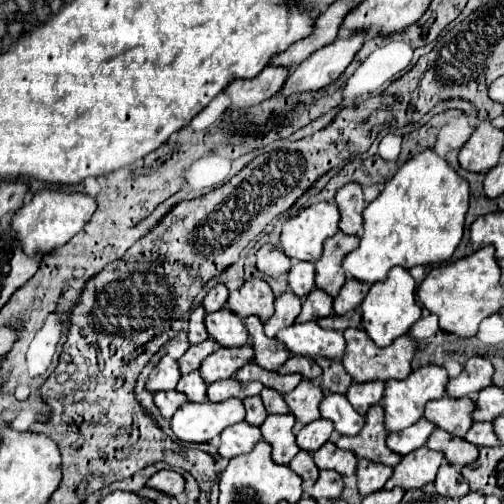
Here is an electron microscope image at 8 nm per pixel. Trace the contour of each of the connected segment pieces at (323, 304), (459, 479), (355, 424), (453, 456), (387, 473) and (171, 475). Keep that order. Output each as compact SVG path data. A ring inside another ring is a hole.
M311 290L303 300L303 310L295 322L309 322L333 314L333 298L323 290Z
M445 462L435 478L435 488L441 496L451 496L451 498L461 498L469 492L469 484L465 482L463 474L459 472L457 466L449 466L449 462Z
M327 394L319 410L323 418L335 424L335 430L341 436L357 436L361 432L361 426L365 426L365 418L353 410L345 394Z
M433 430L433 434L427 440L427 446L431 450L441 450L451 464L471 464L477 460L479 448L471 442L465 442L463 438L453 438L451 434L445 434L445 430Z
M359 458L357 466L357 478L359 478L359 492L363 496L381 490L385 482L391 478L393 468L391 466L377 466L377 462L369 462L367 458Z
M159 470L157 474L153 474L149 478L147 486L157 488L157 490L171 494L171 496L179 496L181 492L185 492L185 478L175 470Z

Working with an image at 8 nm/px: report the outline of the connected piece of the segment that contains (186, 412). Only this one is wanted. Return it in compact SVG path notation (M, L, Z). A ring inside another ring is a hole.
M239 398L225 402L185 402L171 418L171 428L179 440L211 442L225 428L245 420L245 408Z

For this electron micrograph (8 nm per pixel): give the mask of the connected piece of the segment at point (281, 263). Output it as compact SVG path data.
M263 244L259 250L257 250L257 260L255 260L255 266L271 276L271 278L279 278L279 276L285 276L291 268L293 260L291 258L285 258L285 252L273 244Z

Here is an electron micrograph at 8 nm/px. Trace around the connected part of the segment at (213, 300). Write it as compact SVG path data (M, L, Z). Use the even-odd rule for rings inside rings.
M217 284L209 290L209 294L203 298L203 306L205 306L205 312L215 312L215 310L221 310L227 302L227 296L229 296L229 290L225 284Z

